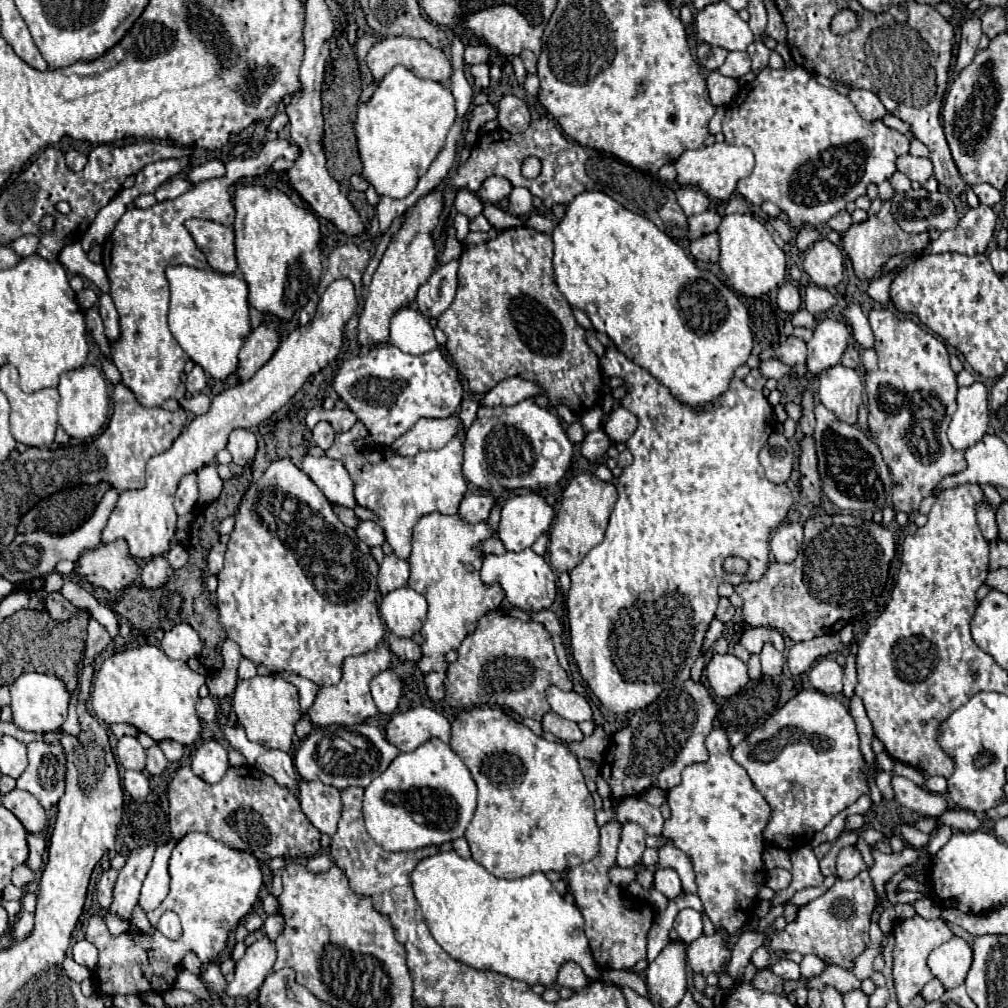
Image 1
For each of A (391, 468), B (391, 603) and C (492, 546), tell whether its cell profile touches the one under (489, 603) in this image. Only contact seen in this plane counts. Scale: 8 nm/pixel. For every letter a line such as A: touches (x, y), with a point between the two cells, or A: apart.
A: touches (418, 520)
B: touches (426, 603)
C: touches (482, 541)

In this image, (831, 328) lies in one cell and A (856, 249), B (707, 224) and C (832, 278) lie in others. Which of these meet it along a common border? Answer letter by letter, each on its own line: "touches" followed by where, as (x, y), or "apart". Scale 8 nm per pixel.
A: apart
B: apart
C: apart

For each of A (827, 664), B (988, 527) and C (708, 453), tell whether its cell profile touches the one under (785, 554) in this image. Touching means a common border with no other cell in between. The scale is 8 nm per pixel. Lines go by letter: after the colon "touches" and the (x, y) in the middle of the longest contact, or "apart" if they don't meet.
A: apart
B: apart
C: touches (769, 539)

